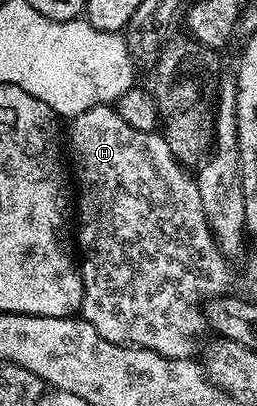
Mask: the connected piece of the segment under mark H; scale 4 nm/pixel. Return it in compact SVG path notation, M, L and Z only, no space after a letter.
M112 104L96 105L72 118L69 129L69 157L73 160L71 177L77 180L75 189L75 217L81 220L81 226L75 229L75 245L81 248L79 268L83 283L83 299L81 300L80 316L103 339L116 345L128 345L135 349L150 349L164 357L174 357L179 361L192 358L197 349L197 336L206 332L205 311L201 302L201 289L205 289L205 277L209 277L209 265L217 265L217 254L221 252L213 241L213 233L209 229L207 219L203 215L203 199L199 199L199 187L194 174L188 173L186 166L177 160L171 147L165 142L160 132L150 131L144 127L129 125Z

